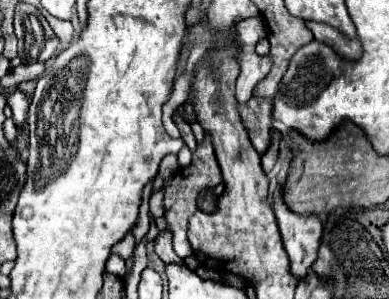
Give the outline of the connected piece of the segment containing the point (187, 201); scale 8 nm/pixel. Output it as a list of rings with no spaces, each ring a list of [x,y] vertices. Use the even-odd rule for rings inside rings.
[[[208,134],[204,136],[202,144],[196,146],[196,150],[192,152],[192,162],[185,168],[178,168],[174,174],[172,183],[164,188],[164,218],[168,220],[172,234],[174,234],[174,252],[180,258],[186,258],[192,254],[190,242],[187,237],[187,226],[189,217],[198,210],[196,204],[198,194],[204,189],[213,188],[222,182],[222,174],[218,165],[214,148],[212,148],[212,140],[208,138]]]

